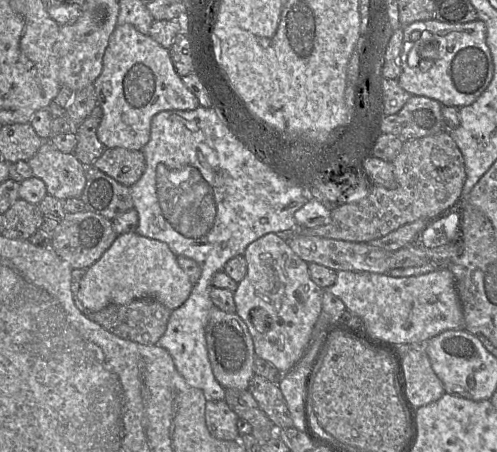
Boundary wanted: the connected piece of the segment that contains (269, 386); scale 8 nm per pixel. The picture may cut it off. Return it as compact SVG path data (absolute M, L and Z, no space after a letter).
M255 374L248 390L277 429L293 427L293 419L277 384Z

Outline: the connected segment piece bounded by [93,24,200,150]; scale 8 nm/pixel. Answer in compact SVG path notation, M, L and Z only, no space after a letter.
M131 24L116 26L103 56L102 72L93 86L102 109L97 138L106 148L141 150L150 140L151 121L157 113L200 106L177 74L170 51Z

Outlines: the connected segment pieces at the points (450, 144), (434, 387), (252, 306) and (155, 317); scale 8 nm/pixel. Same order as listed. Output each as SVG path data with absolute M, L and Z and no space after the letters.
M448 132L411 139L404 142L401 152L392 161L394 176L398 183L395 189L373 185L368 195L352 203L344 203L332 210L331 221L323 226L300 229L303 234L348 242L370 242L381 238L401 226L419 219L434 219L461 201L466 180L464 157Z
M424 345L413 347L403 355L403 370L406 394L415 409L438 401L445 393L443 383L434 372Z
M267 233L250 243L243 256L247 273L234 291L236 313L247 325L256 355L282 373L303 358L320 314L323 290L310 277L308 263L297 256L284 236Z
M81 268L72 269L71 273L71 291L73 293L74 302L81 312L85 313L91 320L95 321L103 328L120 338L144 345L153 345L158 343L158 340L166 331L167 323L172 310L154 299L142 298L133 300L123 305L110 304L98 312L86 313L82 303L77 298L80 281L85 272L86 269Z

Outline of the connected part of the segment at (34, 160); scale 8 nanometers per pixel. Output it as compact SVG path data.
M45 140L27 162L33 176L44 182L48 195L60 201L81 197L86 185L86 167L74 153L63 153Z

